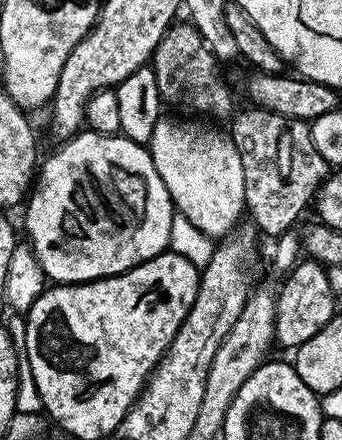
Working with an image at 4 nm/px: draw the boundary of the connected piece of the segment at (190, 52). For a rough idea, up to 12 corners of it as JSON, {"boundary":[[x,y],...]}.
{"boundary":[[193,24],[153,51],[161,102],[228,120],[233,95]]}

